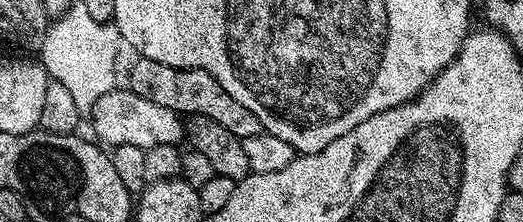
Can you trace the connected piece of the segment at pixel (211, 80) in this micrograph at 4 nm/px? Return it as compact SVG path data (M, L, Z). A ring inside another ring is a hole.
M134 59L127 87L139 97L147 97L147 101L155 101L155 105L163 105L163 109L176 111L182 117L211 117L211 121L219 121L223 129L231 129L231 133L235 133L235 137L241 140L262 134L263 128L259 117L255 117L251 109L239 105L239 101L235 101L235 97L231 97L231 93L227 93L227 89L223 89L223 85L219 85L215 77L211 77L211 73L198 67L172 67L150 59Z

